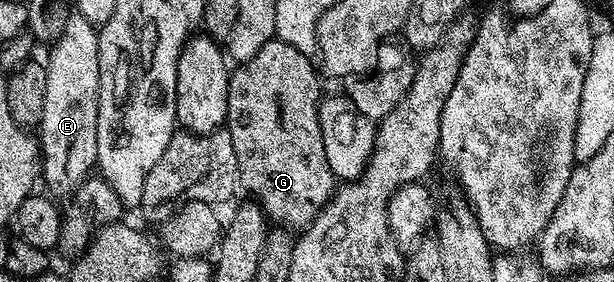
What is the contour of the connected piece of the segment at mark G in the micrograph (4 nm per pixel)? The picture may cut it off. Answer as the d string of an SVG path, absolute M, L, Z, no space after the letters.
M273 38L270 42L266 42L266 46L262 46L262 50L258 50L258 54L254 54L254 58L243 61L236 68L233 67L228 78L228 118L226 121L226 131L230 134L230 142L234 142L234 158L238 158L238 170L240 171L239 187L243 191L245 188L249 192L247 195L259 204L264 215L273 225L283 226L288 230L303 230L307 228L313 218L323 208L329 207L330 201L334 196L334 189L338 184L336 177L332 175L330 166L326 162L326 146L322 146L322 126L318 122L318 110L320 109L322 99L319 75L321 76L321 73L318 71L317 65L309 53Z

